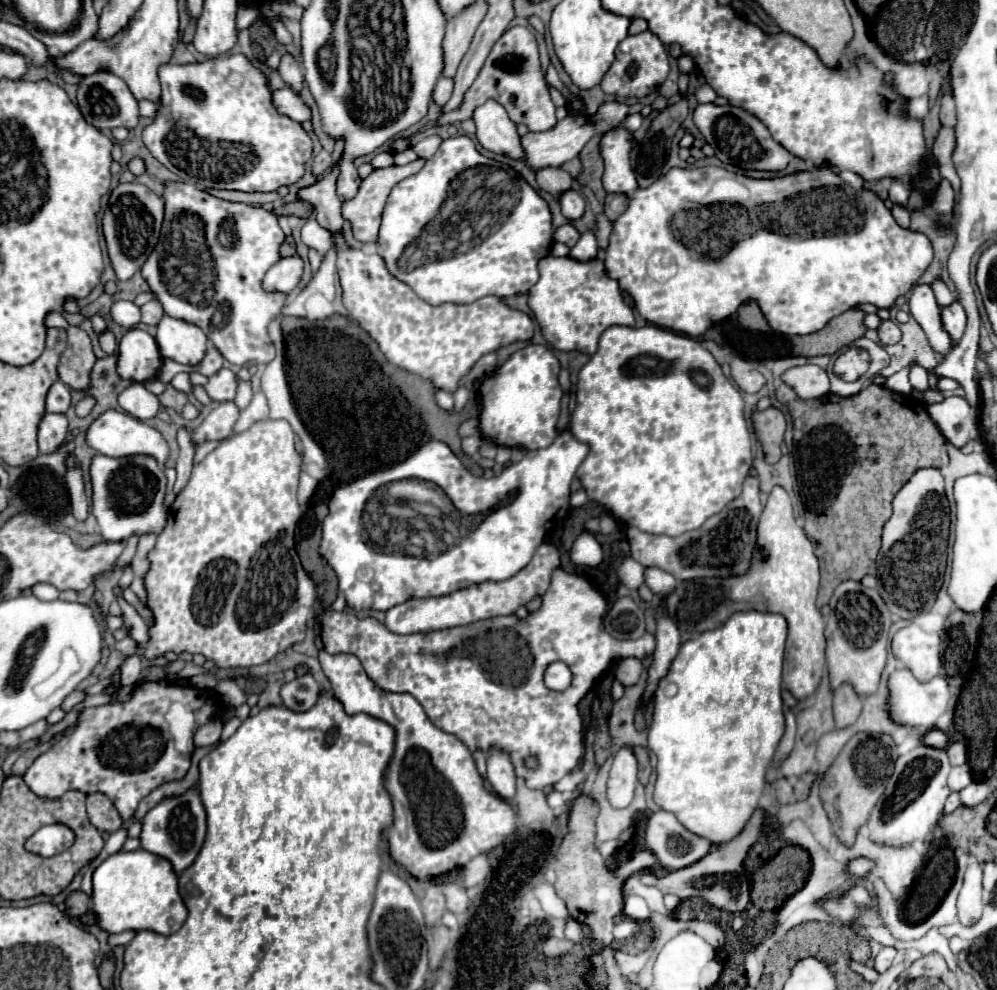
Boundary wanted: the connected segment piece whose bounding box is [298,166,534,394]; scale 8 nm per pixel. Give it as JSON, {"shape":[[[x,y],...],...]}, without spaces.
{"shape":[[[338,166],[314,186],[300,190],[298,196],[316,208],[322,228],[334,232],[334,248],[338,254],[338,274],[342,284],[342,304],[346,306],[348,314],[360,324],[360,328],[378,342],[384,358],[388,358],[390,364],[418,374],[424,380],[430,380],[434,388],[454,394],[460,378],[468,374],[482,356],[496,352],[512,342],[532,340],[532,318],[526,312],[510,308],[502,302],[502,298],[486,296],[466,306],[430,306],[428,302],[418,298],[410,286],[396,280],[386,270],[386,264],[378,254],[366,254],[360,248],[348,246],[342,232],[344,218],[340,214],[342,200],[336,196],[336,178]]]}

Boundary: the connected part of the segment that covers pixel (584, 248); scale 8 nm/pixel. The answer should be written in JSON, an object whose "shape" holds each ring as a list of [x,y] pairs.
{"shape":[[[586,230],[576,242],[576,246],[570,250],[570,256],[576,260],[592,260],[596,258],[596,252],[598,252],[598,244],[596,244],[594,230]]]}

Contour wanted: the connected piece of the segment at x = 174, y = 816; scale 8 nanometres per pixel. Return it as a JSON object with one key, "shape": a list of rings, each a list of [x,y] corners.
{"shape":[[[198,786],[188,788],[180,796],[164,798],[154,808],[150,808],[142,820],[142,834],[140,834],[142,848],[170,860],[176,872],[186,870],[194,862],[196,854],[200,852],[200,846],[204,844],[204,838],[206,838],[206,812],[200,800]]]}

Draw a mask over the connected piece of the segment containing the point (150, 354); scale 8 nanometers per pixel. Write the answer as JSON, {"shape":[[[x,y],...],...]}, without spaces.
{"shape":[[[138,328],[124,334],[118,348],[118,374],[126,380],[152,380],[162,366],[162,356],[156,340]]]}

